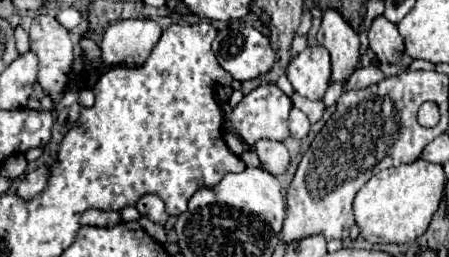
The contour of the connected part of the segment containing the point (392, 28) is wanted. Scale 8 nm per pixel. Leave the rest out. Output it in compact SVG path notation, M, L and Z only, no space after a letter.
M378 16L372 22L368 38L370 38L370 50L378 56L380 62L394 64L402 58L404 40L402 40L396 24L388 22L384 16Z

